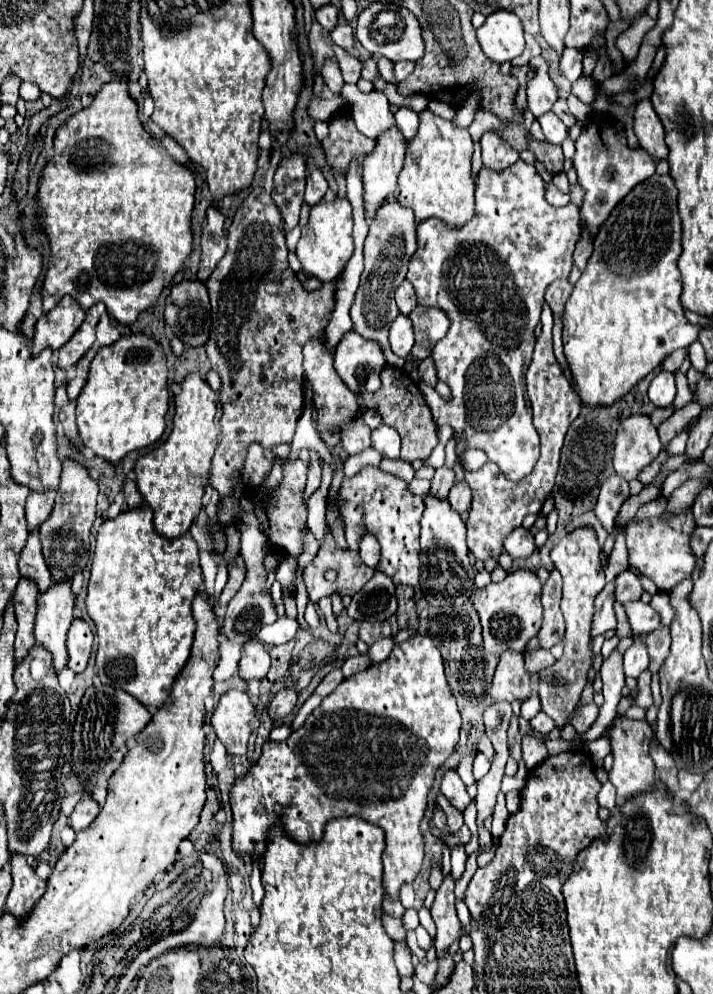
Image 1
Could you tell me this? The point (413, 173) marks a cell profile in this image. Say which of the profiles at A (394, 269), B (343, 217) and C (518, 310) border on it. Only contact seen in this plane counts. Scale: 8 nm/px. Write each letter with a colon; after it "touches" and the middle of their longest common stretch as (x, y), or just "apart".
A: touches (407, 208)
B: apart
C: touches (448, 226)

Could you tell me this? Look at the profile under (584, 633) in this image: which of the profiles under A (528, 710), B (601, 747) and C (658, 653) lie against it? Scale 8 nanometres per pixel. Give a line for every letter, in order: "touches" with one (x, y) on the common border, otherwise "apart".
A: touches (539, 702)
B: apart
C: apart

